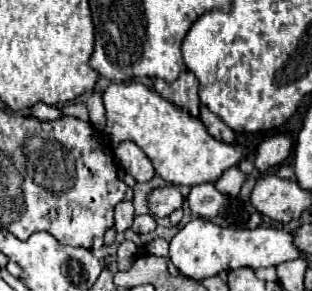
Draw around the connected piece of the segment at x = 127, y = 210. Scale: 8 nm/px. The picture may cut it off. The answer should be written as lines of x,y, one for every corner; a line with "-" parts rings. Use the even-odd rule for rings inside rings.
130,200
120,202
120,204
116,206
116,210
114,210
114,218
116,218
114,228
116,228
118,232
124,232
126,228
130,228
130,226
132,226
132,220
134,220
134,206
132,206
132,202
130,202

